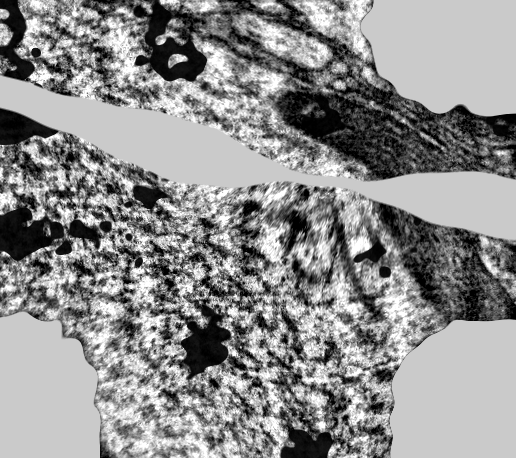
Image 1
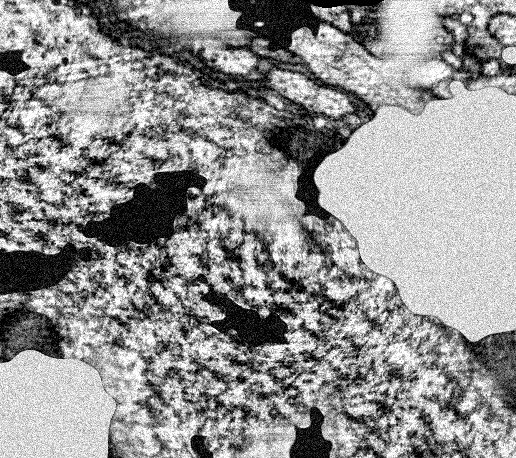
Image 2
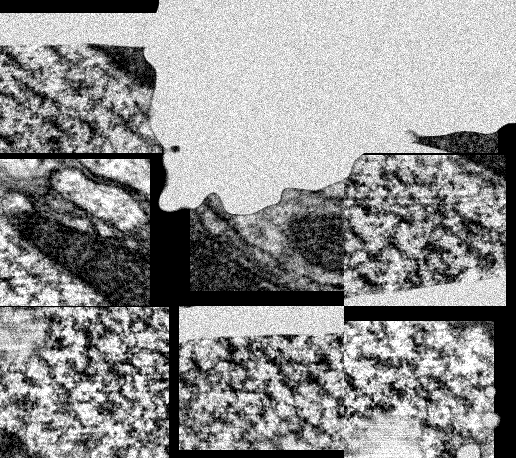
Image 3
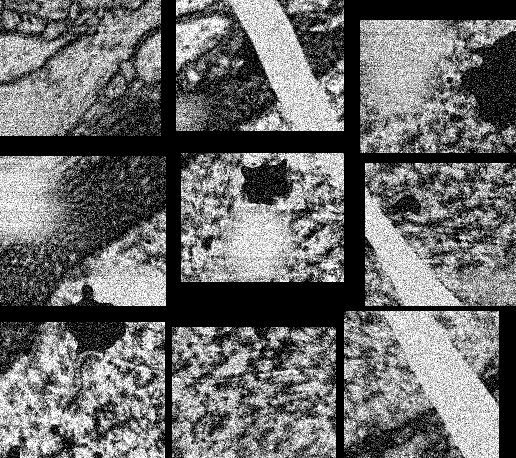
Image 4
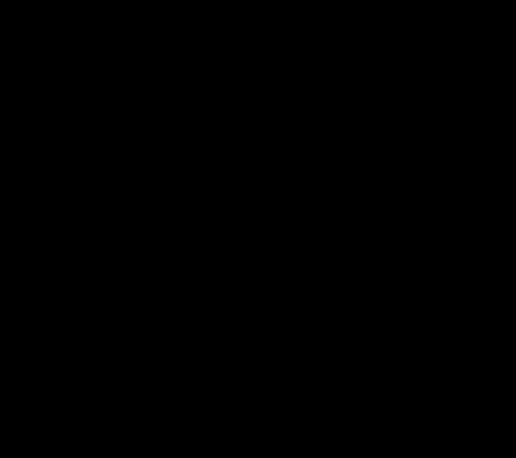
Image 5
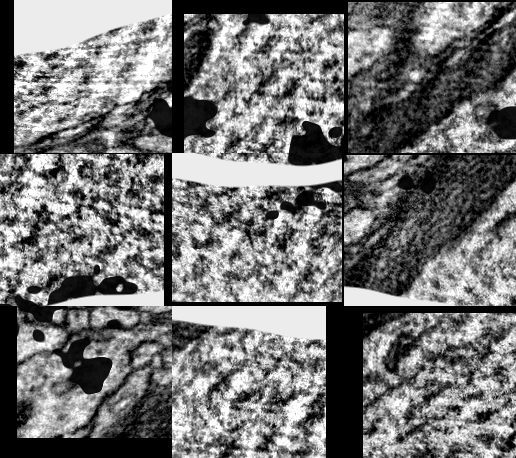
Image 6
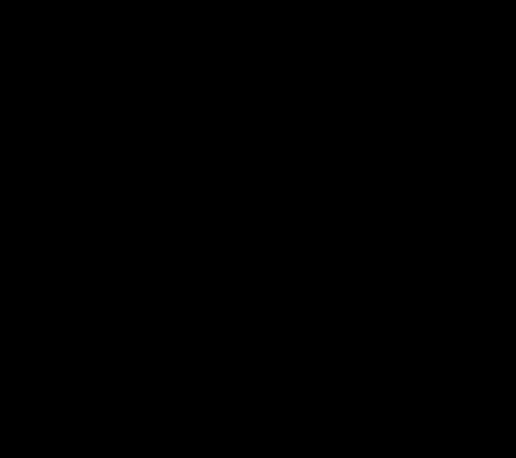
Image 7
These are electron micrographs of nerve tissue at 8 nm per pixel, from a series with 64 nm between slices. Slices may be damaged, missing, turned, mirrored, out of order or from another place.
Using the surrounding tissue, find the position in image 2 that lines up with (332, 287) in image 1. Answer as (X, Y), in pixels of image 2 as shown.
(372, 311)

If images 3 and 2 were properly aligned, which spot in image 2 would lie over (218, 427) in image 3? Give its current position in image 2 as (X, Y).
(218, 445)

